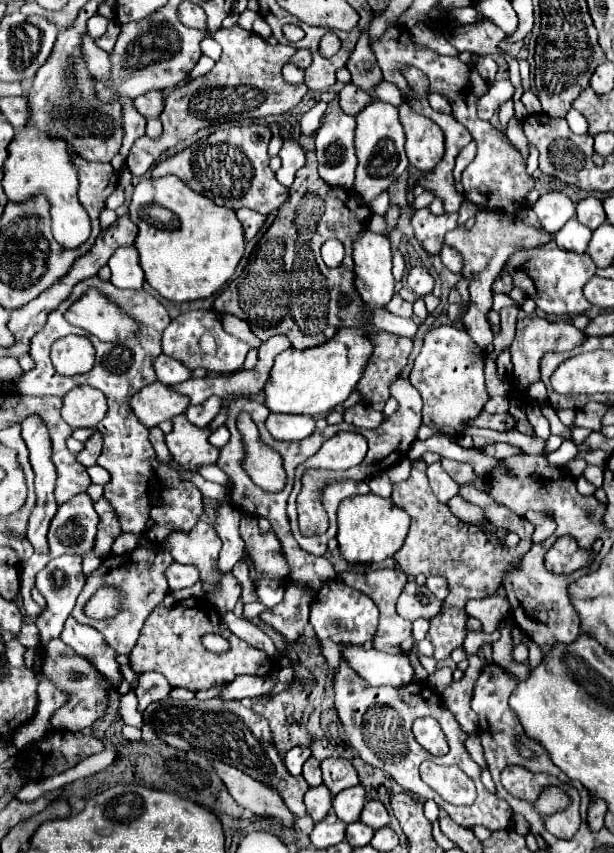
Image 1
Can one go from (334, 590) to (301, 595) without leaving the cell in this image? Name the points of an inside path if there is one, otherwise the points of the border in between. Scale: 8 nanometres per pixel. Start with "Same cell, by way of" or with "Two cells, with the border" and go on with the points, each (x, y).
Two cells, with the border (309, 623), (310, 605), (313, 601), (314, 593)

